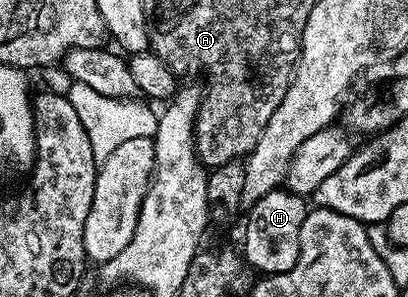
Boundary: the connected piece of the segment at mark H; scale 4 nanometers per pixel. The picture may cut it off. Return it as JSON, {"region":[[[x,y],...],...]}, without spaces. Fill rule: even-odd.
{"region":[[[281,187],[262,195],[262,199],[255,201],[251,209],[247,210],[242,256],[257,274],[285,273],[294,267],[294,263],[298,263],[302,223],[310,212],[308,203],[305,198]]]}

